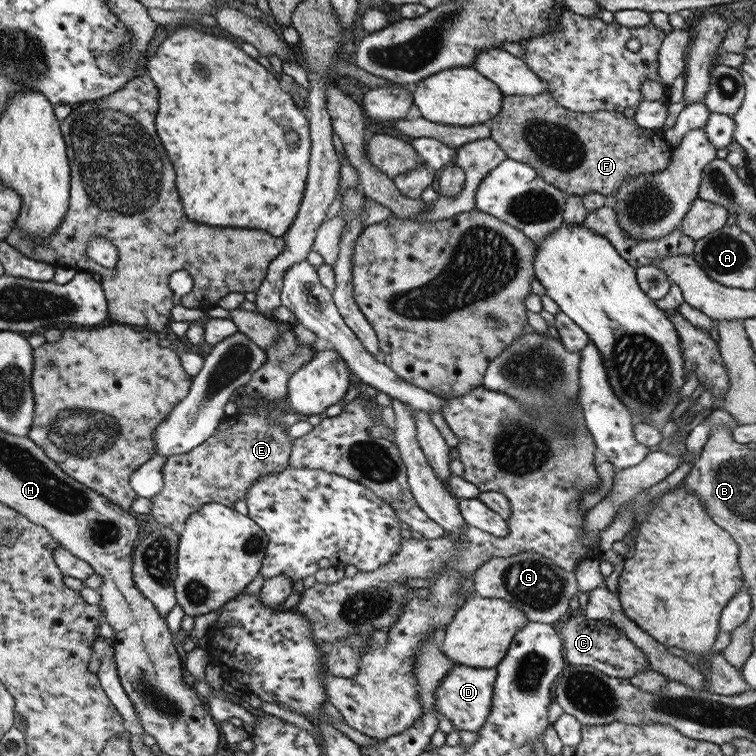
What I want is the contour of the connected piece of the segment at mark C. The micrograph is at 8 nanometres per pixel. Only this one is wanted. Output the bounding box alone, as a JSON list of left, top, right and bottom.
[555,611,650,679]

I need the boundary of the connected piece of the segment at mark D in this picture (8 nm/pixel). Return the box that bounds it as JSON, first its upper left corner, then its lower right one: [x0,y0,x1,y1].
[434,664,495,733]

